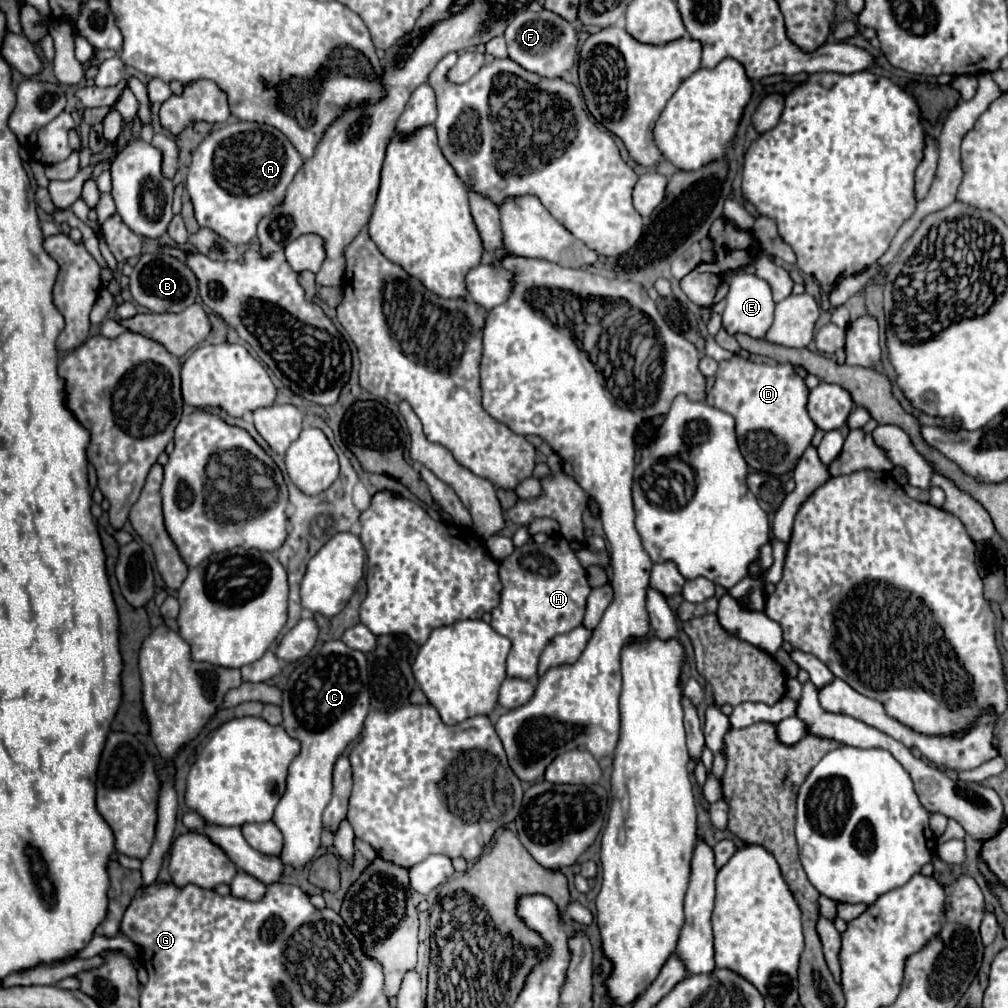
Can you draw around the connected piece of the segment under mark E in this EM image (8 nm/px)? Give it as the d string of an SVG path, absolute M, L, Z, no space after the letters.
M735 274L727 294L723 326L729 334L745 332L753 338L765 338L773 324L773 296L765 280L753 274Z

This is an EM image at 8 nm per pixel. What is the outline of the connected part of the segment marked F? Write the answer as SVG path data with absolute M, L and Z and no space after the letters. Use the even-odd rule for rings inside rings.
M549 10L519 12L513 18L513 22L507 26L505 40L507 40L511 60L521 64L525 70L545 78L561 78L567 70L571 70L577 56L575 26L567 20L561 20L561 16L553 16L553 12Z

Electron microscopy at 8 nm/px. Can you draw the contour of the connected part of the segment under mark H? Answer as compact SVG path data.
M555 534L543 544L527 542L515 548L515 552L499 564L499 578L503 590L499 606L491 610L491 626L513 644L507 656L507 676L533 680L547 642L561 632L581 626L587 596L591 592L587 576L569 540Z

